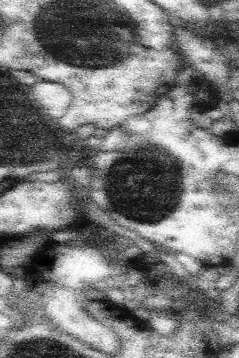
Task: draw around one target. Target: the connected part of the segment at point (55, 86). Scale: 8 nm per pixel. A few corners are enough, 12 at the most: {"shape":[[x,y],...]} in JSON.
{"shape":[[36,81],[32,97],[52,121],[72,103],[72,91],[56,81]]}

